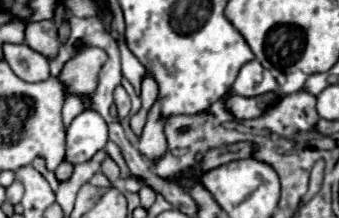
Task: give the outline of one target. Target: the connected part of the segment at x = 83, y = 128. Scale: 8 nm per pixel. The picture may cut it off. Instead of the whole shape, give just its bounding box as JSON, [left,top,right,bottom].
[66,110,108,164]

